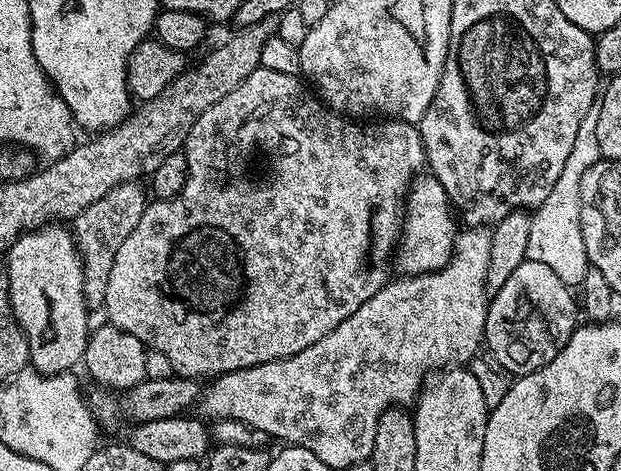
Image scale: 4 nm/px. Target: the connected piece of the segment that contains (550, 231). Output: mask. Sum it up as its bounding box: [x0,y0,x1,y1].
[527,108,601,288]

